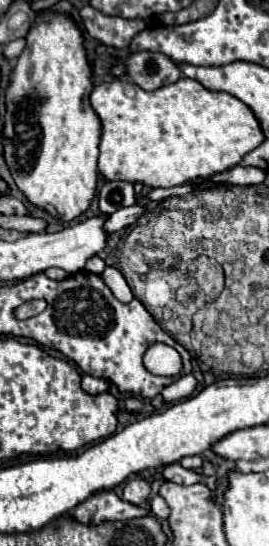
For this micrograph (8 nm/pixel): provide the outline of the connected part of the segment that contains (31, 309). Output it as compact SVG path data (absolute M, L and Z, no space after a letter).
M30 301L30 303L24 303L24 305L20 305L18 307L18 317L20 319L28 319L28 317L34 317L34 315L38 315L38 313L42 313L46 309L46 305L44 305L44 301Z

